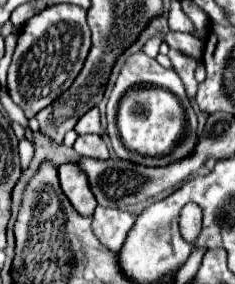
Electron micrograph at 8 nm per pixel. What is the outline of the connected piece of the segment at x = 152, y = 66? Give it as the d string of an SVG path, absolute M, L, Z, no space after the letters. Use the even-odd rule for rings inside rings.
M135 52L135 54L131 54L131 56L125 60L125 64L123 64L123 68L121 68L121 72L119 72L119 78L117 78L117 82L115 82L113 90L111 90L109 102L107 102L107 134L109 134L109 138L111 138L111 146L113 146L115 154L117 154L117 158L129 160L129 162L135 162L135 164L145 164L145 158L141 158L141 154L133 154L131 150L125 150L125 146L121 146L121 138L117 138L115 116L117 116L117 102L121 100L121 94L125 94L125 90L129 90L131 86L141 86L141 84L145 84L145 86L165 86L165 90L177 94L177 98L181 98L181 104L185 106L185 116L189 118L189 122L187 122L189 134L195 134L195 128L197 128L197 116L195 116L193 108L191 108L191 102L189 102L187 96L185 96L183 82L181 82L181 78L175 74L175 70L163 68L155 58L149 58L145 52ZM129 60L131 60L131 72L129 72Z

